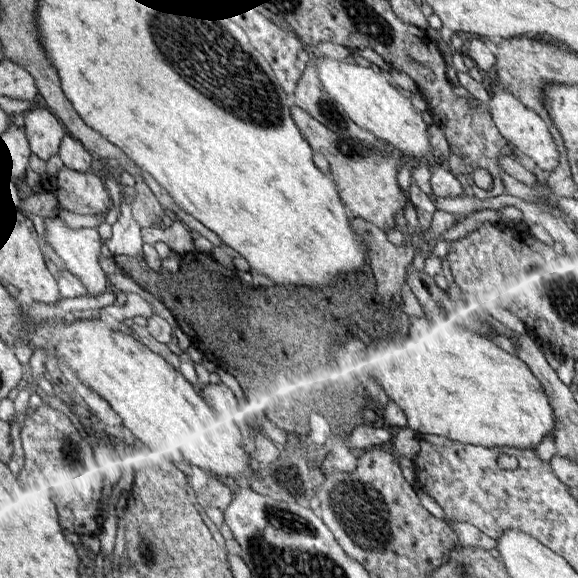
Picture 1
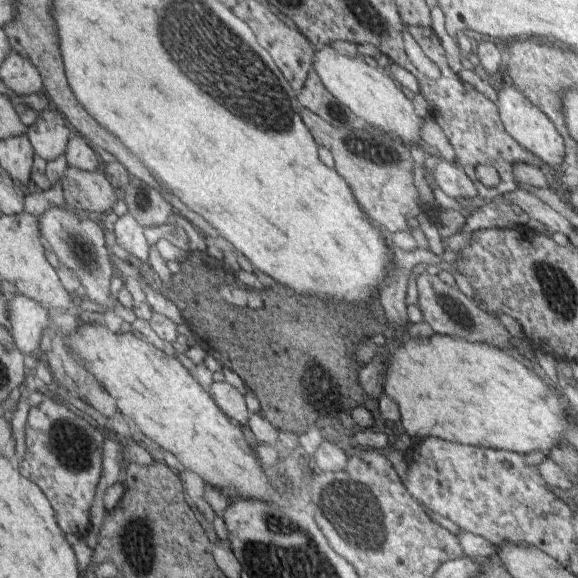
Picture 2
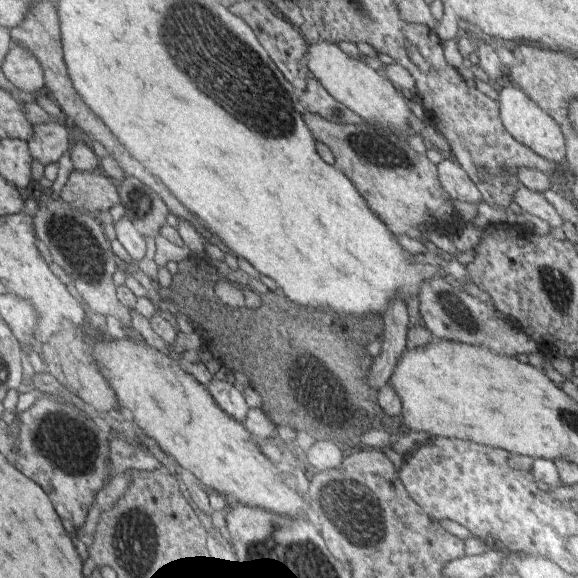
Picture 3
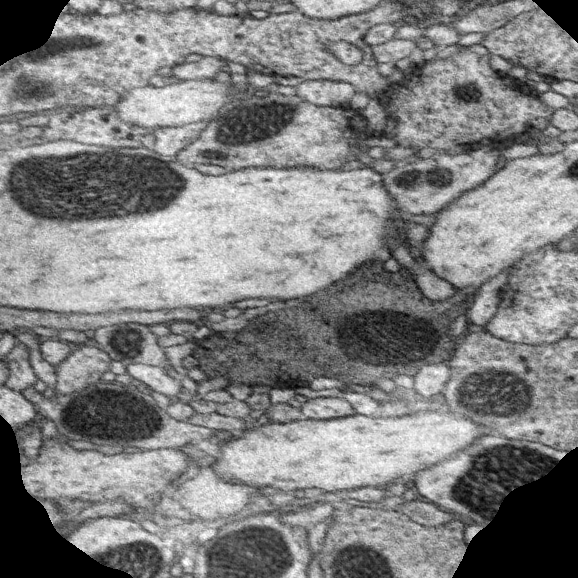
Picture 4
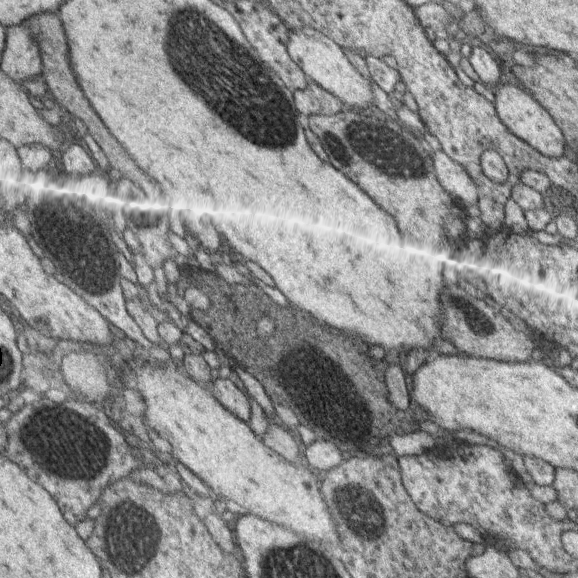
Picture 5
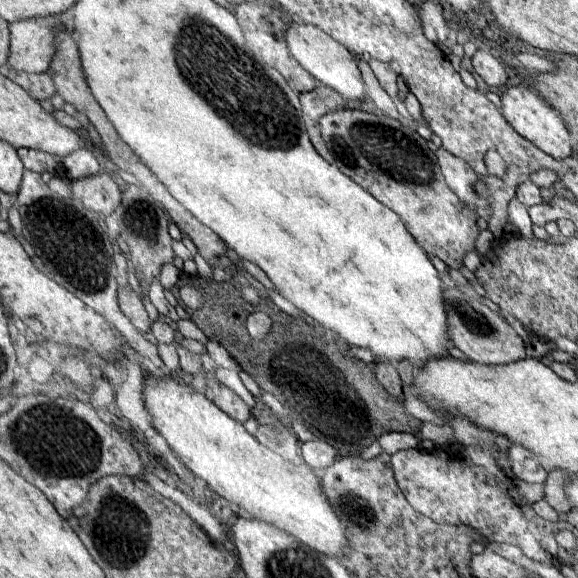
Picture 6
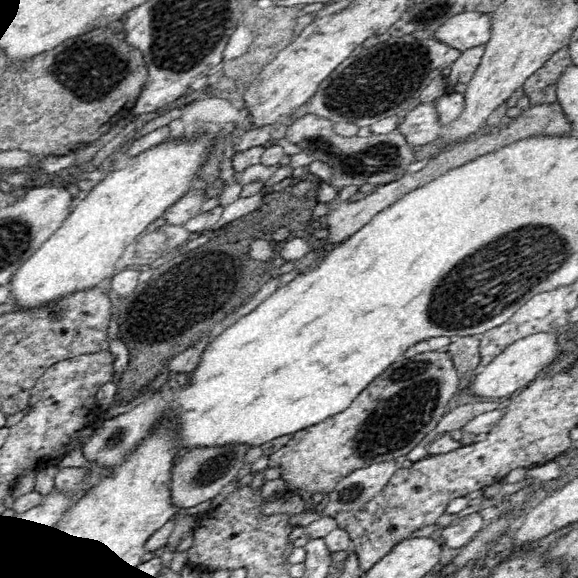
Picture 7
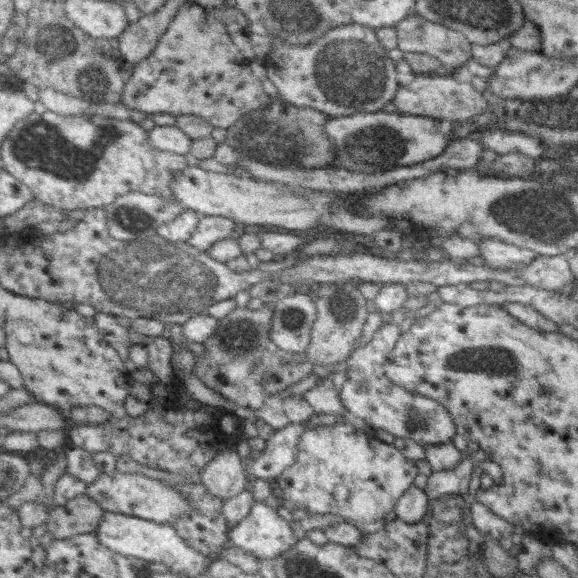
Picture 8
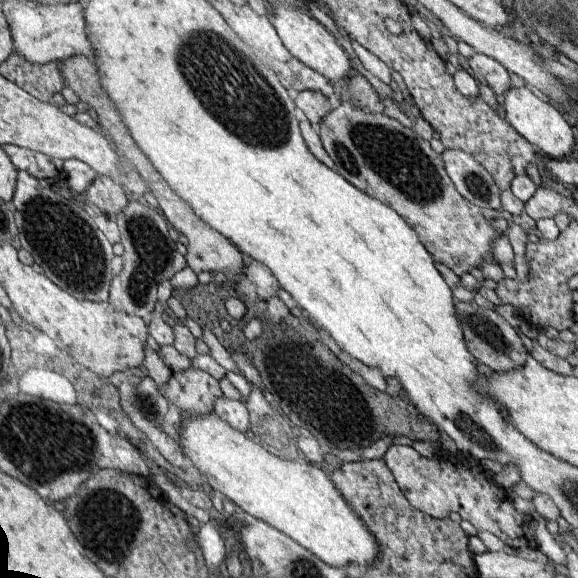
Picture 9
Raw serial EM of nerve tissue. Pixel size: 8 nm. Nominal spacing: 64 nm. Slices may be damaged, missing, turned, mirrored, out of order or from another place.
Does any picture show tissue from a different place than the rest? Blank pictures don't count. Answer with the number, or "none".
8

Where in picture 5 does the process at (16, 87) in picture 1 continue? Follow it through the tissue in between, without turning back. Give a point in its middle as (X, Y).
(22, 59)

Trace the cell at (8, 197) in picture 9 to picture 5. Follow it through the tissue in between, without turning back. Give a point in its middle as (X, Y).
(2, 165)

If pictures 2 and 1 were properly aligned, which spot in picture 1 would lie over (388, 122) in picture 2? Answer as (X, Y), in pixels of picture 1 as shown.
(383, 124)

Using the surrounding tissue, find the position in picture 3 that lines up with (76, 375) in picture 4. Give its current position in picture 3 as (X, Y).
(81, 192)

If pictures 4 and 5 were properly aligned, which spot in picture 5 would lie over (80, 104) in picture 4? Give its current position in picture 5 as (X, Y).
(277, 9)

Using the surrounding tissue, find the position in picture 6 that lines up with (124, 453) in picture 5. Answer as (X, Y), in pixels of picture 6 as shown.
(119, 452)

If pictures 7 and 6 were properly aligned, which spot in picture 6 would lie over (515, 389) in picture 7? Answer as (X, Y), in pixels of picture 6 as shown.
(341, 48)

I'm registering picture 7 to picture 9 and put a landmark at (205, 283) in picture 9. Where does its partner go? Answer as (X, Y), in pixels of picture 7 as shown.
(312, 208)

